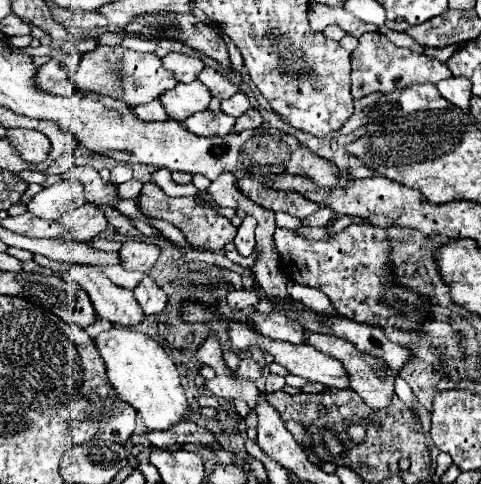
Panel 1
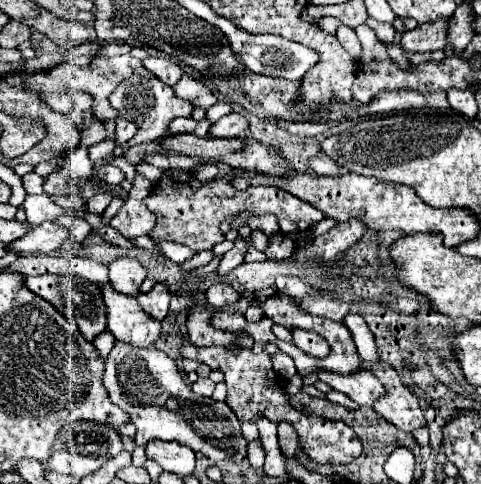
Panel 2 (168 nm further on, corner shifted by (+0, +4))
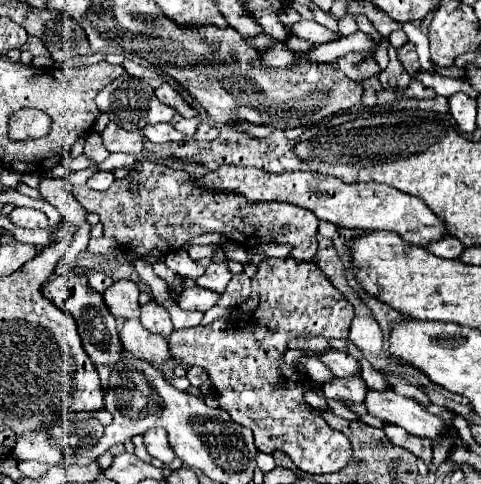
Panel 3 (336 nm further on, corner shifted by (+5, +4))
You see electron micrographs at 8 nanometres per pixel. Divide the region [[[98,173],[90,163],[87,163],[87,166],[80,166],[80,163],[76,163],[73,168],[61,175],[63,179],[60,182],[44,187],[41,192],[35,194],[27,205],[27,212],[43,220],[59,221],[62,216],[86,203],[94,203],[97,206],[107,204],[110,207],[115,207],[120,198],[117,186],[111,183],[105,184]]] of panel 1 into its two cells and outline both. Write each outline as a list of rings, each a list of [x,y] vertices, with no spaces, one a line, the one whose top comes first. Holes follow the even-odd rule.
[[[76,163],[61,176],[64,180],[77,180],[77,183],[81,184],[86,203],[94,203],[97,206],[107,204],[115,207],[120,198],[117,186],[111,183],[105,184],[98,173],[90,163],[87,163],[87,166]]]
[[[60,180],[44,187],[27,205],[27,212],[43,220],[59,221],[62,216],[86,204],[83,187],[77,180]]]

